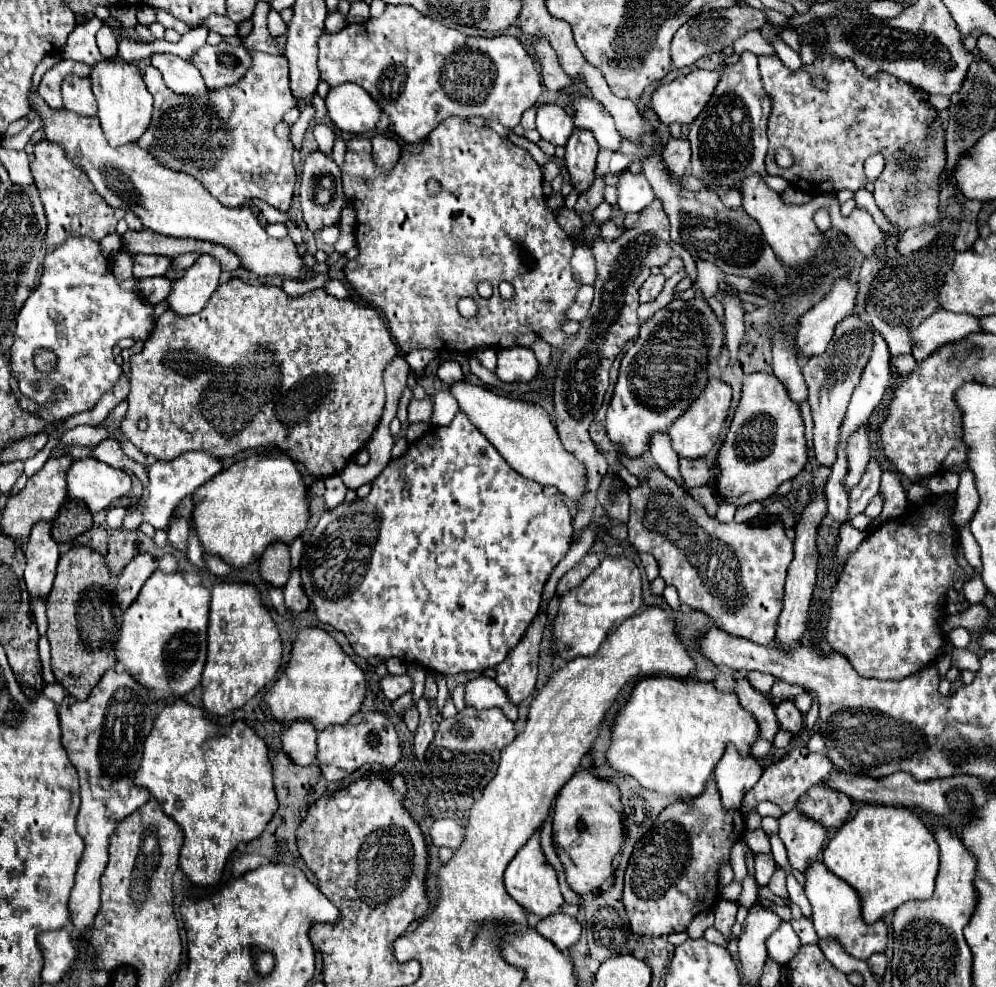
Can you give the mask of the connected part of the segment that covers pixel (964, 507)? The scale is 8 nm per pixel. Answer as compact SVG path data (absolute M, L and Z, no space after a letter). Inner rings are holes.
M966 469L961 472L961 482L955 492L953 524L961 530L965 524L971 522L977 508L979 508L979 492L977 492L973 473Z

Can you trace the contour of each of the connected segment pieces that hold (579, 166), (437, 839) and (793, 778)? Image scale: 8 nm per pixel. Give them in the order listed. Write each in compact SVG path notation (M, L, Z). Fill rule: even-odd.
M575 130L565 146L565 166L569 172L569 182L577 194L583 194L587 186L595 180L597 164L597 142L589 130Z
M441 818L441 820L433 822L429 836L431 836L433 846L437 846L437 848L447 846L447 848L455 850L463 842L463 828L451 818Z
M805 746L803 748L795 748L785 758L781 758L779 762L775 762L765 768L761 780L745 794L745 798L741 802L741 810L747 814L759 802L769 800L769 802L777 804L783 813L787 813L795 808L795 802L799 800L799 796L805 794L813 786L813 782L821 782L831 772L831 768L833 766L831 766L831 762L829 762L825 752L809 752Z

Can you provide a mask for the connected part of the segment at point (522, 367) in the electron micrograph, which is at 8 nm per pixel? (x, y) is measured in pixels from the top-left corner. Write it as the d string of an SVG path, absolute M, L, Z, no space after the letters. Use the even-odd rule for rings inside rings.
M511 348L511 350L499 350L497 354L497 368L495 376L499 382L505 384L519 384L519 382L531 382L539 370L539 362L533 354L533 350L523 348Z

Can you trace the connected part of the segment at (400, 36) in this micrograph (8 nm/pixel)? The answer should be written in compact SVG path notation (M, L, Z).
M387 6L379 18L369 18L365 24L349 24L335 36L319 38L319 72L329 86L353 82L367 90L379 108L389 114L389 130L409 144L425 140L425 136L429 136L449 116L481 116L497 120L501 126L513 130L523 112L535 106L541 94L539 72L515 36L465 36L419 14L411 6Z

